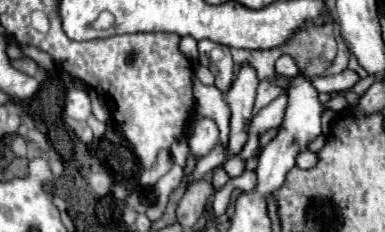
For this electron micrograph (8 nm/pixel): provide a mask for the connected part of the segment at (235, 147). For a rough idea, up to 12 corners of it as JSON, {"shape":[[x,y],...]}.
{"shape":[[244,62],[226,92],[230,156],[246,142],[258,84]]}

